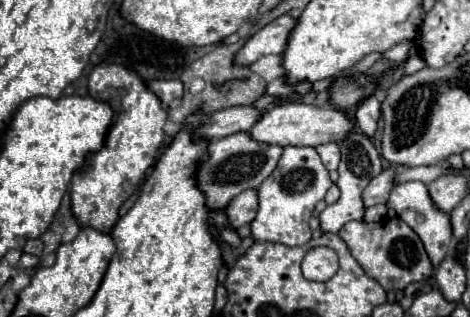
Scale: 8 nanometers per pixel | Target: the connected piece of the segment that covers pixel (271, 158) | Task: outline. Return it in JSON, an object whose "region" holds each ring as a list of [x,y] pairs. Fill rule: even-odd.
{"region":[[[237,132],[233,136],[225,136],[225,140],[209,142],[209,160],[199,166],[197,182],[205,192],[207,204],[211,208],[225,208],[237,194],[247,188],[257,188],[271,172],[275,170],[279,158],[283,154],[281,146],[267,146],[249,136],[249,132]]]}

